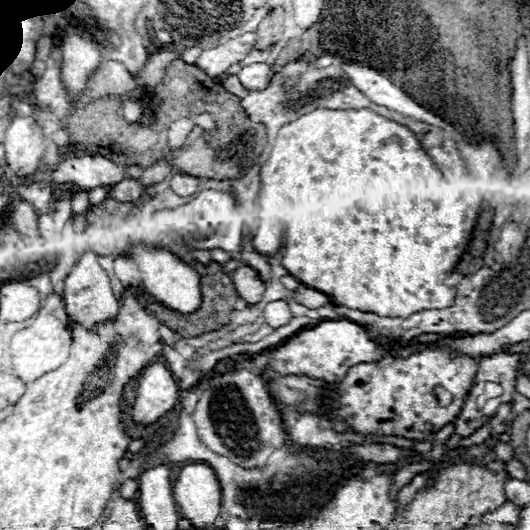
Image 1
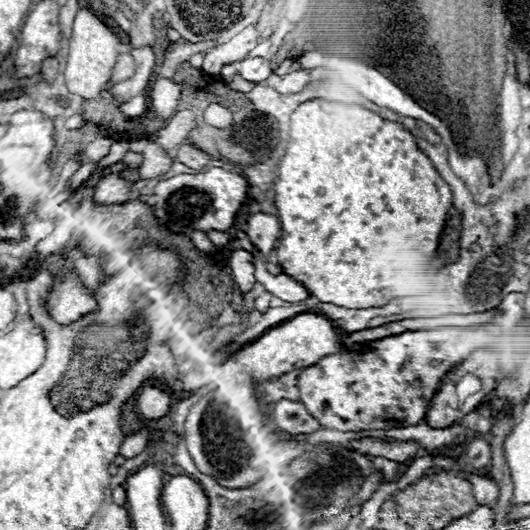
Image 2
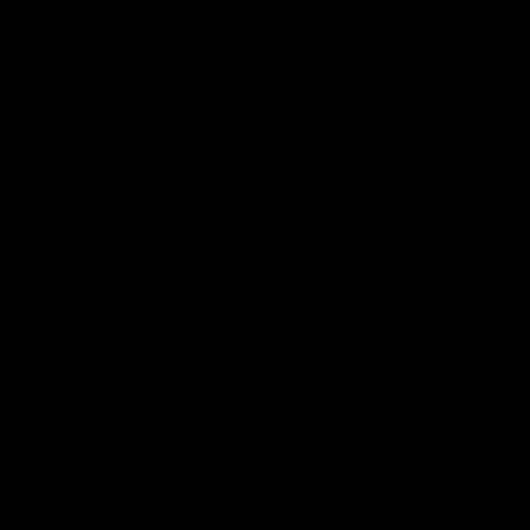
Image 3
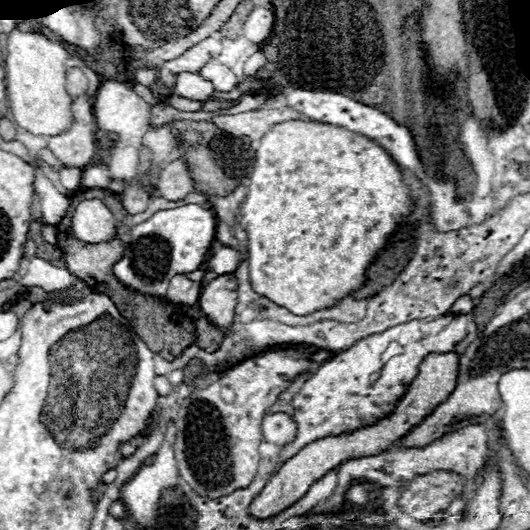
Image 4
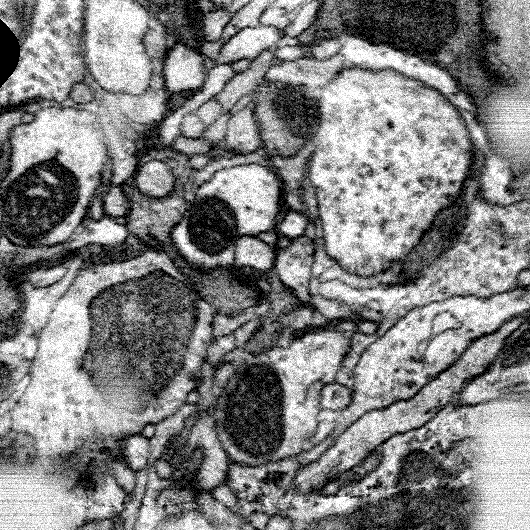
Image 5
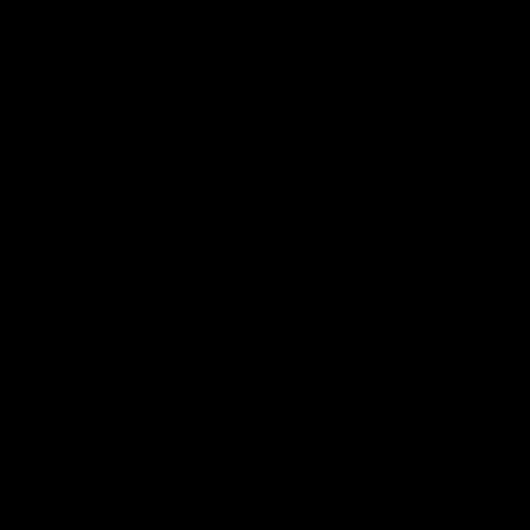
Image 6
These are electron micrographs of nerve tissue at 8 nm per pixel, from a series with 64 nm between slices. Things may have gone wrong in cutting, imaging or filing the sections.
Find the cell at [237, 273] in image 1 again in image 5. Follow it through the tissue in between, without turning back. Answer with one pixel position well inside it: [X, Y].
[294, 265]

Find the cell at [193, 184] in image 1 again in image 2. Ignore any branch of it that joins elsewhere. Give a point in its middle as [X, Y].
[195, 158]

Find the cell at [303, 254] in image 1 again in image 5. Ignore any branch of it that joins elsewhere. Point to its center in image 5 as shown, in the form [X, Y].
[394, 153]

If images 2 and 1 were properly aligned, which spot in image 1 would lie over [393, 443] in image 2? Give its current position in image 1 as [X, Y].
[415, 449]

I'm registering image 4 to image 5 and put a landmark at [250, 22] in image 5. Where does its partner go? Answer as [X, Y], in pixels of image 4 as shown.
[187, 67]

